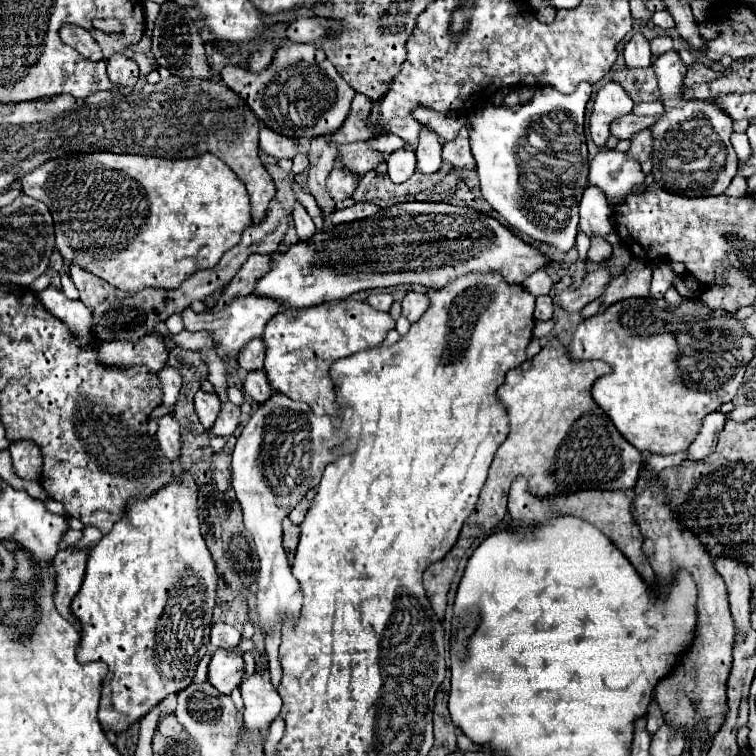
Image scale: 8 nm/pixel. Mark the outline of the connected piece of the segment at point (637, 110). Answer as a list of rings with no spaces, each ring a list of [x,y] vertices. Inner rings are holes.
[[[637,103],[633,107],[635,115],[663,115],[663,105],[661,103]]]

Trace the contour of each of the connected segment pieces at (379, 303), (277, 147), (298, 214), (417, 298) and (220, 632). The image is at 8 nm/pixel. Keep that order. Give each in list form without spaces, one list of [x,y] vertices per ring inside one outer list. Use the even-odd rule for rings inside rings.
[[[374,293],[367,298],[367,302],[375,309],[388,312],[393,305],[393,295],[388,293]]]
[[[263,127],[259,133],[259,149],[263,149],[267,155],[281,159],[293,159],[297,153],[297,143],[293,139],[287,139],[275,131],[271,131],[269,127]]]
[[[295,201],[295,205],[293,205],[291,219],[293,219],[293,223],[295,223],[295,229],[297,229],[299,239],[309,239],[309,237],[313,237],[313,235],[317,233],[315,225],[313,225],[313,221],[311,221],[311,217],[309,217],[309,213],[305,211],[305,207],[303,207],[299,201]]]
[[[409,291],[409,293],[405,295],[405,299],[403,299],[403,315],[405,315],[411,323],[415,323],[427,309],[429,309],[429,299],[427,299],[427,295],[423,295],[423,293],[413,293],[413,291]]]
[[[217,623],[211,629],[211,643],[219,649],[237,649],[241,641],[241,633],[237,627],[227,623]]]

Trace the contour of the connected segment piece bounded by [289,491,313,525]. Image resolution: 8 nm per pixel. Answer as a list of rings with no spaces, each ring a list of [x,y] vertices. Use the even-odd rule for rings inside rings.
[[[309,491],[307,495],[305,495],[305,499],[289,513],[289,521],[291,523],[295,523],[295,525],[301,525],[301,521],[305,519],[305,513],[307,513],[307,509],[309,509],[309,505],[311,505],[311,499],[313,499],[313,491]]]

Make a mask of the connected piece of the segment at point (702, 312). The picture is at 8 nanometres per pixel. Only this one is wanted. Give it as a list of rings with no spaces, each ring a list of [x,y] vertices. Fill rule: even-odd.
[[[633,297],[581,321],[569,345],[569,359],[605,361],[611,367],[611,373],[593,383],[593,401],[607,413],[617,431],[643,455],[671,455],[689,447],[707,413],[717,411],[723,403],[729,403],[735,397],[743,381],[745,367],[753,359],[753,347],[755,343],[751,343],[751,337],[743,333],[743,321],[731,319],[725,311],[711,311],[699,301],[683,301],[673,307],[663,299]],[[681,333],[683,341],[677,345]]]

